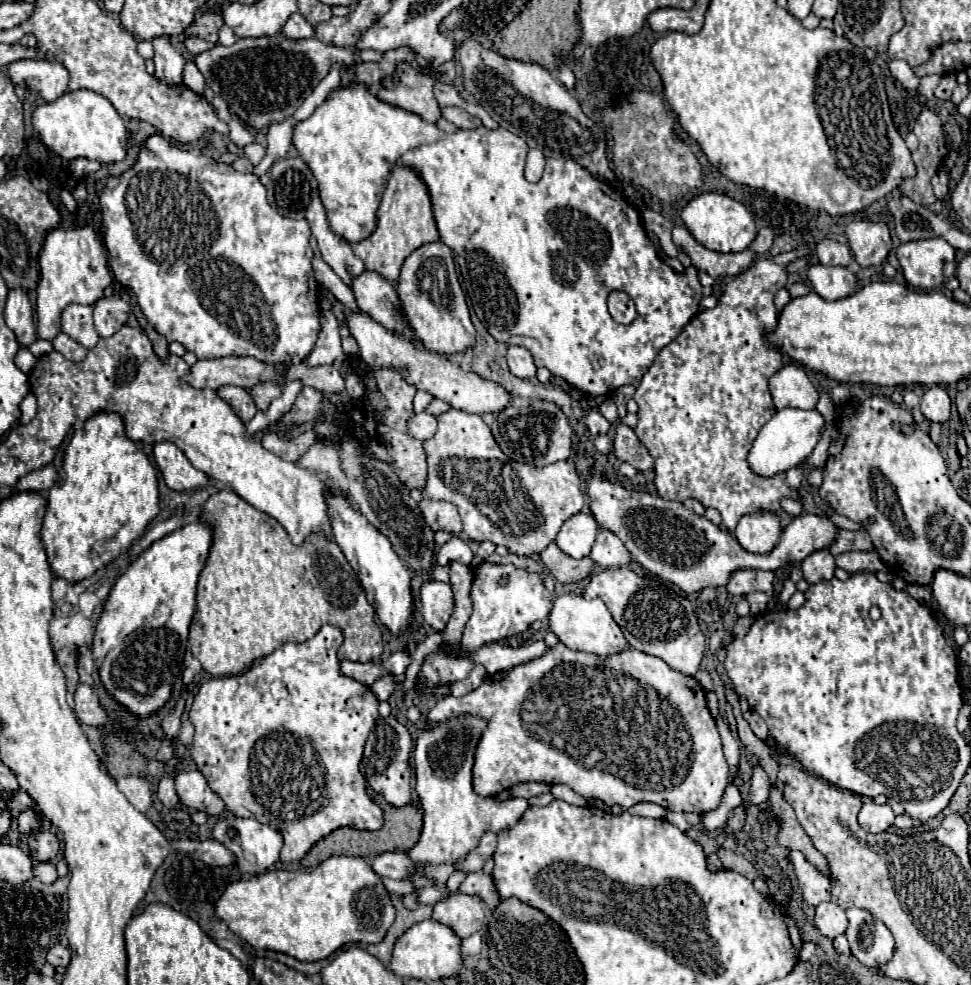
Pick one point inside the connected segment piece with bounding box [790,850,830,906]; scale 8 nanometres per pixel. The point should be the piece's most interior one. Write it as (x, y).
(815, 886)

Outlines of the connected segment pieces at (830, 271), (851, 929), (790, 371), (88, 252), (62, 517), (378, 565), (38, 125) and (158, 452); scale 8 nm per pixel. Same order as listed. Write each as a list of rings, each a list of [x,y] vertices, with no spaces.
[[[810,266],[808,280],[812,288],[826,300],[840,300],[858,290],[858,278],[848,268],[838,266]]]
[[[850,908],[846,910],[846,916],[846,938],[850,942],[852,954],[870,968],[886,964],[894,954],[894,938],[886,924],[882,920],[876,920],[864,908]]]
[[[796,362],[782,366],[774,376],[770,376],[768,388],[776,410],[782,408],[812,410],[818,402],[818,390],[808,380],[804,368]]]
[[[92,226],[82,228],[54,228],[46,234],[44,248],[40,252],[40,282],[38,282],[38,336],[52,340],[60,328],[60,312],[68,304],[96,304],[104,296],[104,290],[112,284],[112,272],[108,266],[108,254],[98,240]]]
[[[96,412],[84,422],[82,432],[74,432],[70,444],[66,446],[56,486],[48,492],[46,508],[42,542],[48,554],[48,564],[56,576],[68,582],[80,582],[92,576],[98,568],[112,560],[112,550],[118,550],[120,554],[144,534],[148,522],[158,514],[158,480],[148,456],[126,436],[124,418],[120,414]]]
[[[328,496],[328,516],[332,522],[332,534],[336,544],[342,548],[346,560],[356,570],[368,602],[374,606],[378,620],[392,632],[392,634],[406,634],[410,630],[410,620],[414,612],[414,600],[410,590],[410,572],[392,550],[390,540],[380,534],[368,520],[350,504],[348,498],[342,496]]]
[[[92,90],[66,92],[56,102],[38,106],[32,114],[34,130],[42,142],[66,160],[88,158],[102,164],[114,164],[124,160],[128,146],[126,120],[116,112],[112,102]]]
[[[172,442],[154,444],[154,458],[164,476],[164,482],[176,492],[188,492],[204,488],[208,484],[208,476],[196,470],[184,452]]]

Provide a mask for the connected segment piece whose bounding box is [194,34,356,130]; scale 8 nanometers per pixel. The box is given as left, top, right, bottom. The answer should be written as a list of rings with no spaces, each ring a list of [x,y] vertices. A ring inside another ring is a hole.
[[[274,34],[240,38],[228,48],[218,44],[216,48],[198,54],[194,62],[204,74],[206,84],[216,94],[222,94],[234,114],[238,114],[254,130],[266,130],[272,122],[292,116],[336,62],[348,68],[354,66],[356,54],[340,46],[324,44],[316,38],[290,40],[282,34]]]

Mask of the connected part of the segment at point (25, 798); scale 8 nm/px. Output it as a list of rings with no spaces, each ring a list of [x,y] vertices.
[[[20,790],[20,792],[16,792],[14,794],[14,802],[11,804],[7,804],[10,813],[12,814],[12,824],[11,830],[16,829],[17,819],[19,814],[25,808],[31,808],[35,805],[34,801],[28,796],[28,794],[24,790]]]

